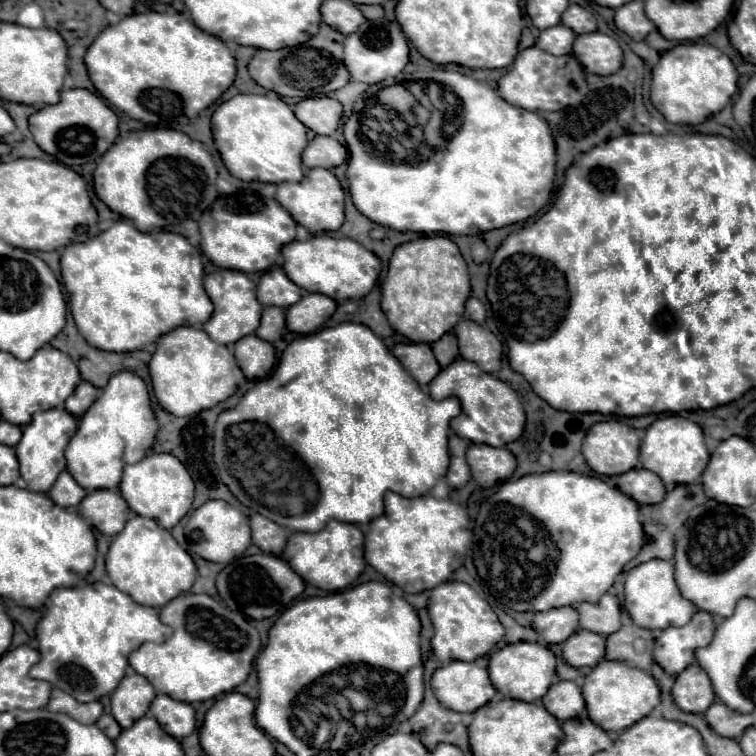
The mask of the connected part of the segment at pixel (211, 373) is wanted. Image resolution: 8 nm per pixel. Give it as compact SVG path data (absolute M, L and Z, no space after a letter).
M175 327L173 331L161 335L155 345L155 353L149 361L151 387L159 405L171 415L195 415L203 409L215 407L237 391L237 379L231 369L231 351L213 343L203 329Z

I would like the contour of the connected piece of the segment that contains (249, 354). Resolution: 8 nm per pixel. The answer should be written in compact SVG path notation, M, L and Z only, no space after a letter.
M247 335L235 343L235 359L247 379L263 379L275 365L275 349L257 335Z

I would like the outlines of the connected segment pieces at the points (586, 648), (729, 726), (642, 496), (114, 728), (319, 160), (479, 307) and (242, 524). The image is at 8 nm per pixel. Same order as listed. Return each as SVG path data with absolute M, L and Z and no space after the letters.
M579 629L563 643L563 659L573 667L595 667L605 655L605 637Z
M713 703L705 711L705 719L717 735L731 737L731 739L737 739L749 725L753 725L751 715L739 715L739 713L731 711L729 707L725 707L723 703Z
M631 469L627 473L621 473L617 477L617 487L631 499L635 499L639 505L653 505L663 501L665 497L665 485L663 481L653 475L653 471L645 469Z
M101 715L95 725L101 727L101 731L105 731L105 735L109 735L109 739L115 739L115 737L121 733L119 723L117 723L111 715Z
M317 135L303 151L303 163L307 167L333 169L347 161L347 149L333 137Z
M469 297L465 303L465 313L463 317L475 321L475 323L483 323L485 321L485 305L477 299L477 297Z
M209 499L199 509L195 509L195 513L189 517L185 525L185 535L189 541L189 549L193 553L215 563L231 563L235 557L243 555L251 543L249 519L239 509L231 507L227 501L215 499Z

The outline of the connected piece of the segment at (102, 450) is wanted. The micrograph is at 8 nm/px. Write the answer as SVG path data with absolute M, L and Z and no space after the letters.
M121 371L109 379L109 385L101 391L93 407L81 417L77 435L65 449L67 471L85 489L115 489L119 487L123 465L137 463L145 457L157 435L157 421L151 411L149 391L141 377L129 371Z

